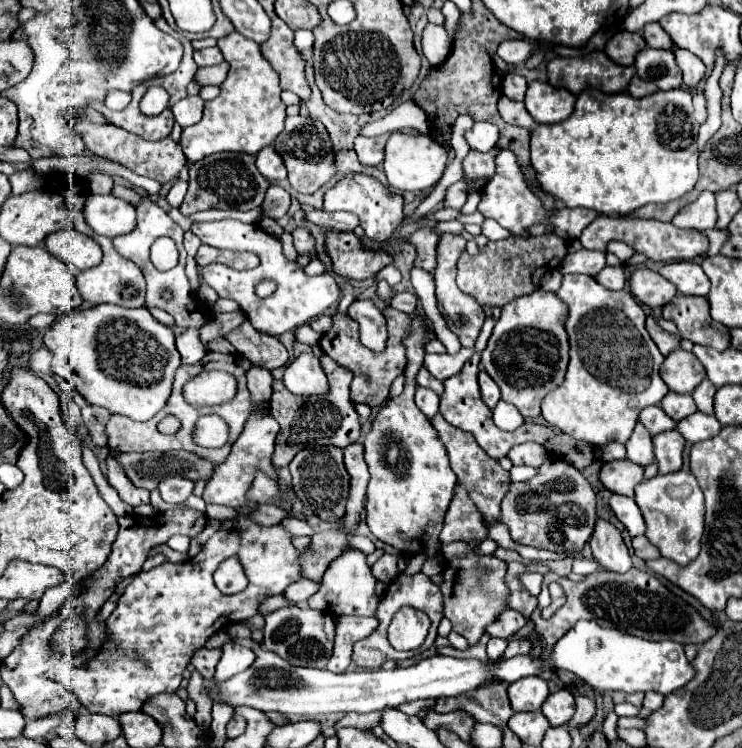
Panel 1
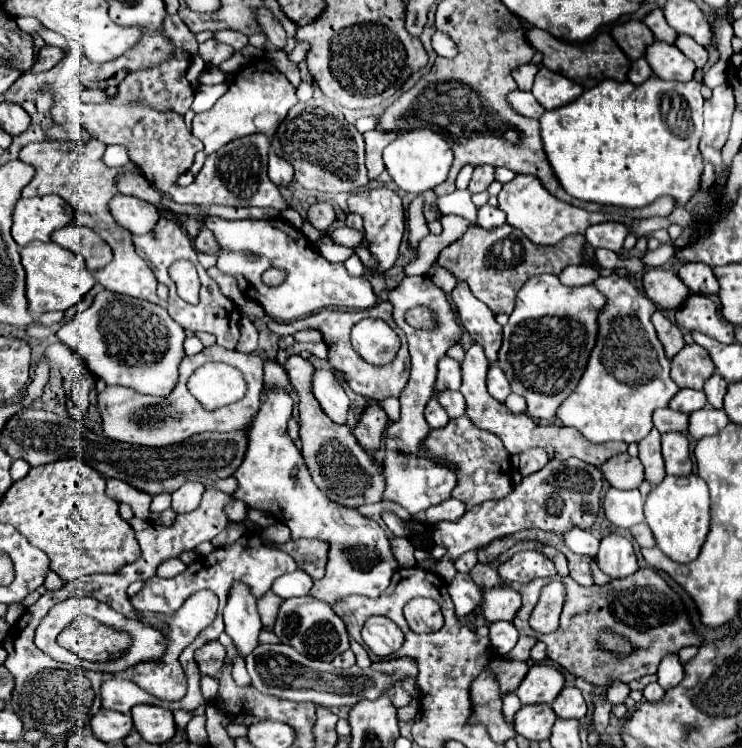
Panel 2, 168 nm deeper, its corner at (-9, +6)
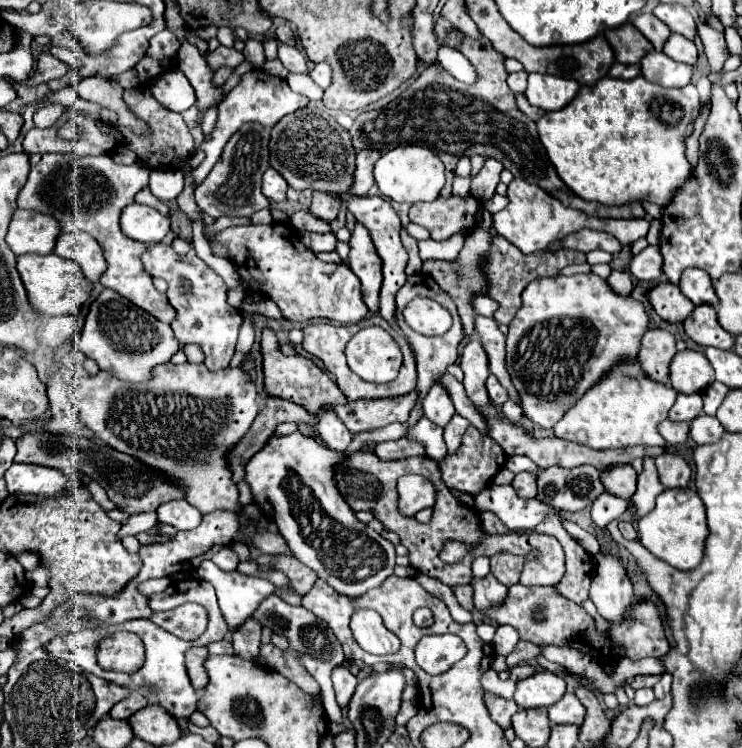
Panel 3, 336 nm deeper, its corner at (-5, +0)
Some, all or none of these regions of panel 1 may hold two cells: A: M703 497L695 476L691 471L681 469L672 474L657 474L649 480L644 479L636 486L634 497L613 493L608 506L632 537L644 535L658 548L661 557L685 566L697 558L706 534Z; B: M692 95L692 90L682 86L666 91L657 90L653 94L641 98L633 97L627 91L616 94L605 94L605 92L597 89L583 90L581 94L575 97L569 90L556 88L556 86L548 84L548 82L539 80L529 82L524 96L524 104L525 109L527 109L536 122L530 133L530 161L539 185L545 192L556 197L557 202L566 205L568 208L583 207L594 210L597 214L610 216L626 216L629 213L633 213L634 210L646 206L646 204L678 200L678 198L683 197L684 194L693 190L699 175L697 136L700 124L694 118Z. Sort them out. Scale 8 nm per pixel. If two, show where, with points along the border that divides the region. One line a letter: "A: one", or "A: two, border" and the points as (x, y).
A: two, border (634, 497), (633, 499), (640, 509), (644, 521), (644, 535)
B: two, border (576, 97), (572, 111), (564, 119), (555, 123), (536, 123)

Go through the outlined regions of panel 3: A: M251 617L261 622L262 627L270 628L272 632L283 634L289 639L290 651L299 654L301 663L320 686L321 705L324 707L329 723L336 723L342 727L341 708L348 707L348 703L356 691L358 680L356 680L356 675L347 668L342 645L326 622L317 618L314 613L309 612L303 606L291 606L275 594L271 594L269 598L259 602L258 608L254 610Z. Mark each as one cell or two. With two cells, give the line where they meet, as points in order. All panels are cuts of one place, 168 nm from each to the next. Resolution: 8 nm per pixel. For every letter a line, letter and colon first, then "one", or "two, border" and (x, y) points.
A: two, border (345, 664), (336, 666), (330, 672), (335, 701), (340, 709)

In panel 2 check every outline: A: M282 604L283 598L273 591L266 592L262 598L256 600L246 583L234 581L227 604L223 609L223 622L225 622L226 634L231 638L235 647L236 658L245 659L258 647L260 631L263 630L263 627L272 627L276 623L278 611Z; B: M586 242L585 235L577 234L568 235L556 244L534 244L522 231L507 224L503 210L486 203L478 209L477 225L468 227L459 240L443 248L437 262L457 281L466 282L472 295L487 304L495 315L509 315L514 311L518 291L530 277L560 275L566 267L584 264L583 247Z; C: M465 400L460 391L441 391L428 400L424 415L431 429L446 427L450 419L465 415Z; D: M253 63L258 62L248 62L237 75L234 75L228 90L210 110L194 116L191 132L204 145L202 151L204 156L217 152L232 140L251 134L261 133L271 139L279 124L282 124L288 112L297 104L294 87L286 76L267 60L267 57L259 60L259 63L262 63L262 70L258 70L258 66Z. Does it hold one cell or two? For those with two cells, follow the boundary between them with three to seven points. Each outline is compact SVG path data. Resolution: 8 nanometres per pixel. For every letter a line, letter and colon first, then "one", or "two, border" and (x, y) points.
A: two, border (257, 600), (256, 611), (259, 622), (263, 626)
B: two, border (506, 223), (489, 230), (477, 226)
C: two, border (436, 396), (437, 401), (446, 410), (446, 414), (450, 418)
D: one

